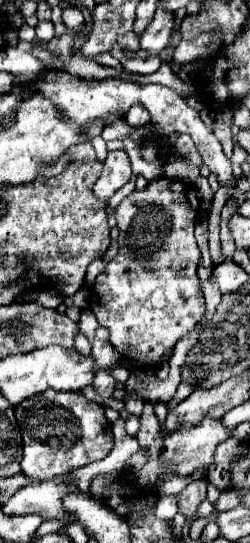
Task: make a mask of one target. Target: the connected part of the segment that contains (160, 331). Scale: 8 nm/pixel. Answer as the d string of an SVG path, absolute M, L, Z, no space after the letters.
M167 177L151 179L145 189L133 191L119 203L119 207L115 207L119 253L105 267L105 271L97 275L89 307L93 309L99 325L111 331L109 341L119 351L119 355L143 365L159 363L165 355L173 351L175 343L187 333L191 333L201 321L205 313L205 301L199 301L197 263L201 253L193 235L197 217L199 197L195 189L191 189L183 181L173 181Z

